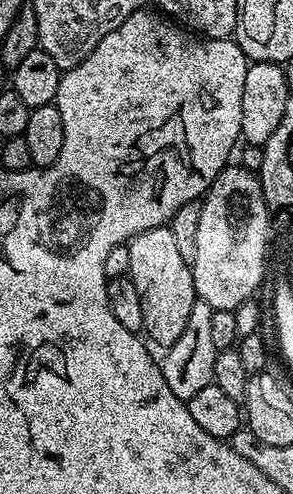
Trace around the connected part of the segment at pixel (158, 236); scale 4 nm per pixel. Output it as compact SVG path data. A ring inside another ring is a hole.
M167 226L145 230L126 245L129 250L129 279L141 300L142 331L152 345L160 344L160 349L165 350L181 338L197 299L191 266L181 258L181 250Z

